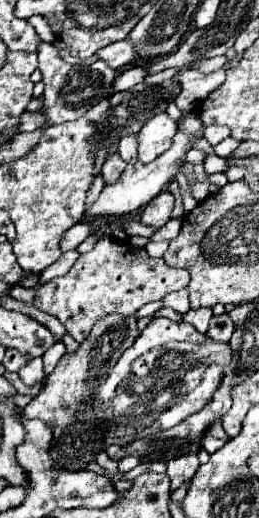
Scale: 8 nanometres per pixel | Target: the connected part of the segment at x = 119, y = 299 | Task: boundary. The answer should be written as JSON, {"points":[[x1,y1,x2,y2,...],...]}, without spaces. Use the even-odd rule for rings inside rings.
{"points":[[103,236,91,252,77,258,65,276,57,276,43,284,33,304,55,316,77,342,83,342,97,320,109,314,133,316,143,304,161,300,165,294,177,292,187,284,189,272,183,268,171,268,163,258,151,258,145,248,135,248,123,240]]}

